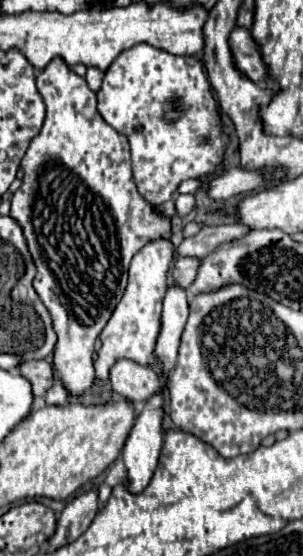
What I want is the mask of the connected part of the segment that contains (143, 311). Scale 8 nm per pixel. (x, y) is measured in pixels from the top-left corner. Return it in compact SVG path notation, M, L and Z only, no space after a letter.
M158 240L146 244L138 254L134 254L130 264L130 278L128 288L116 306L112 318L108 320L106 328L100 334L102 348L98 352L96 376L108 378L108 370L118 358L130 358L138 364L152 364L154 362L154 344L160 332L160 312L162 312L162 300L168 290L168 270L174 260L174 248L168 240Z

